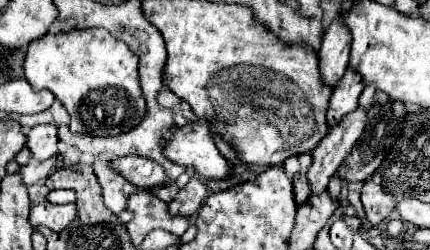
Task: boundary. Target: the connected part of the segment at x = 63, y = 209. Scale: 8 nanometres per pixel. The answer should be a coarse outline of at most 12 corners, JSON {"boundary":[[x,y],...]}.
{"boundary":[[38,203],[32,225],[62,231],[78,217],[72,203]]}

